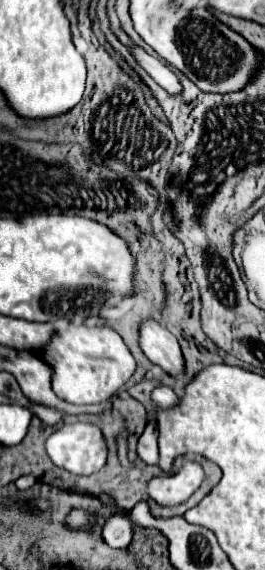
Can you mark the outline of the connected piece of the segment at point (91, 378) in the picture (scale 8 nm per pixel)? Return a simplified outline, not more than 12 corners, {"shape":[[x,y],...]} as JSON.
{"shape":[[71,324],[41,352],[53,392],[99,404],[133,376],[109,326]]}

